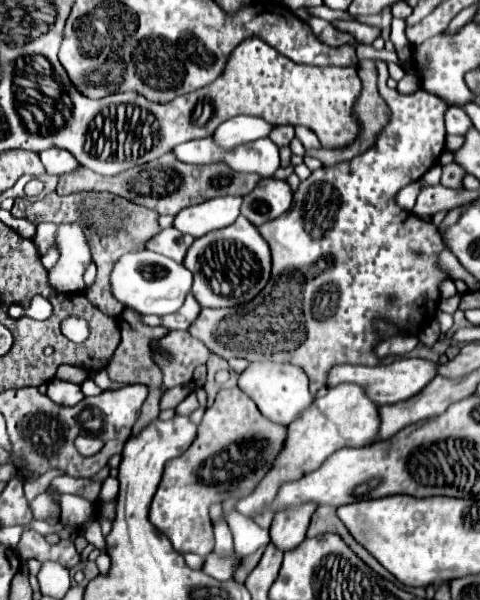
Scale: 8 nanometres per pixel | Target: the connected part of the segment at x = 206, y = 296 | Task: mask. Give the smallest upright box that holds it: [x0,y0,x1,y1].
[184,216,272,308]

